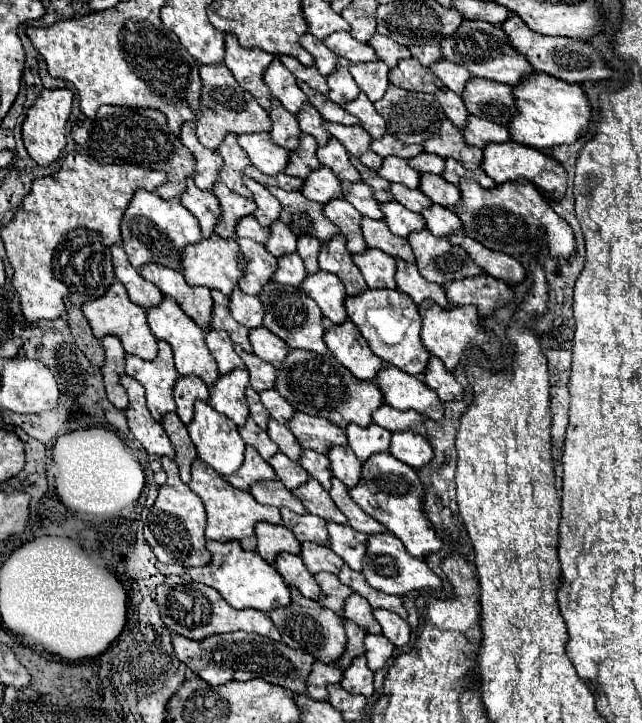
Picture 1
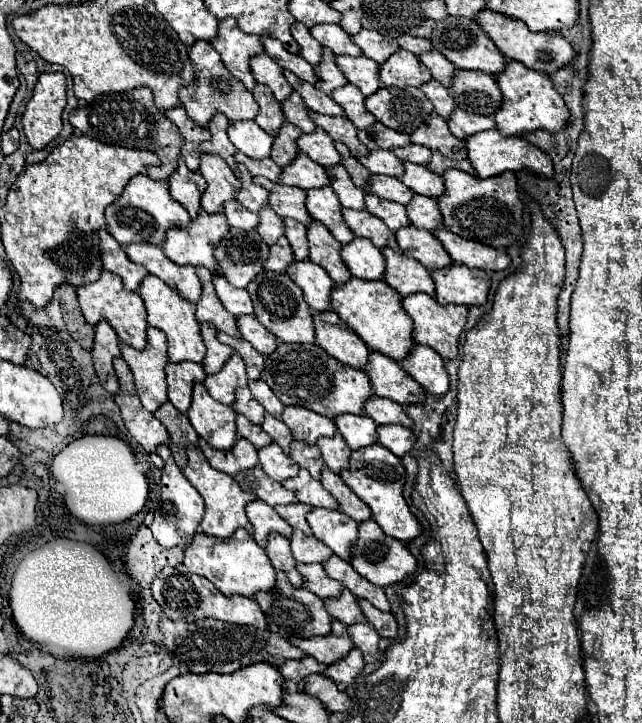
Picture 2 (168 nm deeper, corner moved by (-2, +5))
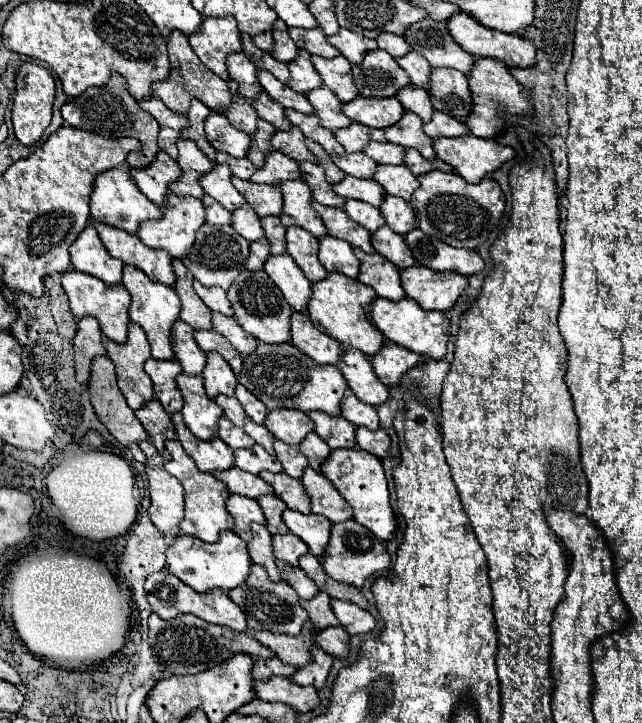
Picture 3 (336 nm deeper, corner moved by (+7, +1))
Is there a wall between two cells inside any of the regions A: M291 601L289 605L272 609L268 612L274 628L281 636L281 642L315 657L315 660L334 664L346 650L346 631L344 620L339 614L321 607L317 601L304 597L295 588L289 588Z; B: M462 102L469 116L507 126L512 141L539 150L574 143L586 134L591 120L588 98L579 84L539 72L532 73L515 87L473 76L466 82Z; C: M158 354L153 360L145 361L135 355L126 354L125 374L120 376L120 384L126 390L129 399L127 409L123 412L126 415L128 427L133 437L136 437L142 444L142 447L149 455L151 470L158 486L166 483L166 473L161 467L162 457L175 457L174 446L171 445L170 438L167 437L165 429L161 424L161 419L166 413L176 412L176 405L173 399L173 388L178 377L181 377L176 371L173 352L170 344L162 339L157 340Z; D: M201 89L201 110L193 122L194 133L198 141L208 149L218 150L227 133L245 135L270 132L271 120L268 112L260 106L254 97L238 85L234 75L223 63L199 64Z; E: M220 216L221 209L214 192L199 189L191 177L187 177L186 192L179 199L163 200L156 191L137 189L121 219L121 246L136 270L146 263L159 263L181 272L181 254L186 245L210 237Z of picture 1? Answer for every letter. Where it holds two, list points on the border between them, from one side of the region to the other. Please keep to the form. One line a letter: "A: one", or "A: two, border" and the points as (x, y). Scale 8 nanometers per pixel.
A: one
B: two, border (512, 87), (511, 95), (515, 111), (509, 120), (508, 126)
C: two, border (125, 374), (129, 374), (141, 385), (149, 414), (160, 422)
D: one
E: two, border (179, 199), (179, 202), (197, 221), (202, 238)

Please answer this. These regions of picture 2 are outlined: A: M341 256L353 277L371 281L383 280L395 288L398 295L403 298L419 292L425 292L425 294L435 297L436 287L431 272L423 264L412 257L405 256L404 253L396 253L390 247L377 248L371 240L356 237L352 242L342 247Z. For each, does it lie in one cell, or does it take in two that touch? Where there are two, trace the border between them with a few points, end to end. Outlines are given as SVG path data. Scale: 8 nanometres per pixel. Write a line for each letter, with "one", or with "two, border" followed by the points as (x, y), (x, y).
A: two, border (382, 249), (381, 253), (385, 258), (383, 279)

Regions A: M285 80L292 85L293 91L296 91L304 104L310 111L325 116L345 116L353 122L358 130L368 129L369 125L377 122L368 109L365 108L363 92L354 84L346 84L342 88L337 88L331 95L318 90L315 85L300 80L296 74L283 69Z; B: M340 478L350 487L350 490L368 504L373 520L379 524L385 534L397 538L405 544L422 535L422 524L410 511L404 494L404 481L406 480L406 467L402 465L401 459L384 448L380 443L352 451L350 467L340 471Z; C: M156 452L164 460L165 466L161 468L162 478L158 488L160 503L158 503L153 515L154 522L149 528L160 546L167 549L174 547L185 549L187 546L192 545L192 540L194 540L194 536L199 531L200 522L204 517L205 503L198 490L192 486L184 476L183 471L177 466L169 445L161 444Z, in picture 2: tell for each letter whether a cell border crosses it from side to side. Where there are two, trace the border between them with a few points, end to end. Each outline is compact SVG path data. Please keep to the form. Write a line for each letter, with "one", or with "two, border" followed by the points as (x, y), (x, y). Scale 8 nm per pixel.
A: two, border (331, 95), (343, 109), (345, 115)
B: one
C: one

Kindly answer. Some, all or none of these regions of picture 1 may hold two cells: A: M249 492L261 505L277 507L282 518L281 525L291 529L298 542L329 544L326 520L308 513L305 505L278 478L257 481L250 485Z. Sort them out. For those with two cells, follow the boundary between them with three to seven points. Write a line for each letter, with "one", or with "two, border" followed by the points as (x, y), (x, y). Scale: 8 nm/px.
A: two, border (278, 509), (281, 506), (286, 506), (300, 514), (307, 513)

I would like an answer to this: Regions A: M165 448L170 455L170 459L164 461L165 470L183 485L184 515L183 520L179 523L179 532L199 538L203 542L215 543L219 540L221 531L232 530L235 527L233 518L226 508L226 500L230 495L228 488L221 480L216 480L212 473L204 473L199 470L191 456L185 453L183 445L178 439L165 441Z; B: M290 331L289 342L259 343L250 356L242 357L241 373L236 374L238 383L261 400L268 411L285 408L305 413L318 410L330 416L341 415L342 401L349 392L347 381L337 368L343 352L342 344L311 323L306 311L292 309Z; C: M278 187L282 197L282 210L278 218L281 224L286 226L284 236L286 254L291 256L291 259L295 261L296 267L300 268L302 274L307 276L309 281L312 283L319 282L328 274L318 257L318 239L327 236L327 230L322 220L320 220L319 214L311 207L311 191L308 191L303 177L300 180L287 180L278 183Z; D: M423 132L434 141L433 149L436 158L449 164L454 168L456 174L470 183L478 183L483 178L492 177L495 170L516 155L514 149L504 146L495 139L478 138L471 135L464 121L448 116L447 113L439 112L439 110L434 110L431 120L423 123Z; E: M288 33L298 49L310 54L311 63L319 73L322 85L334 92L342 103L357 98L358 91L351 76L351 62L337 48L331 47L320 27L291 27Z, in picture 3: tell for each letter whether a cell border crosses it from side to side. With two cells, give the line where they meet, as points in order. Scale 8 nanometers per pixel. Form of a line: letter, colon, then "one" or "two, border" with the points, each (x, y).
A: one
B: two, border (290, 341), (295, 347), (315, 361), (336, 367)
C: two, border (286, 227), (288, 225), (299, 225), (318, 238)
D: two, border (468, 133), (451, 137), (437, 137), (433, 140)
E: two, border (339, 54), (333, 57), (310, 55)

